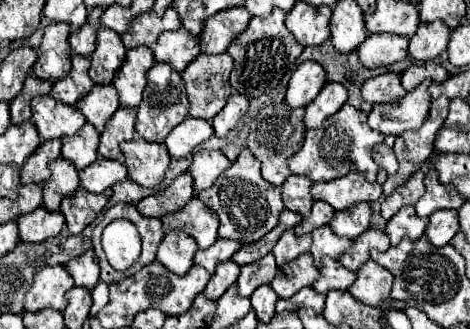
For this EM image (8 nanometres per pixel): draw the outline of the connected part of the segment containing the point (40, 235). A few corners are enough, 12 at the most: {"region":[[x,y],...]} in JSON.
{"region":[[38,206],[18,216],[22,242],[44,242],[64,228],[60,212]]}

